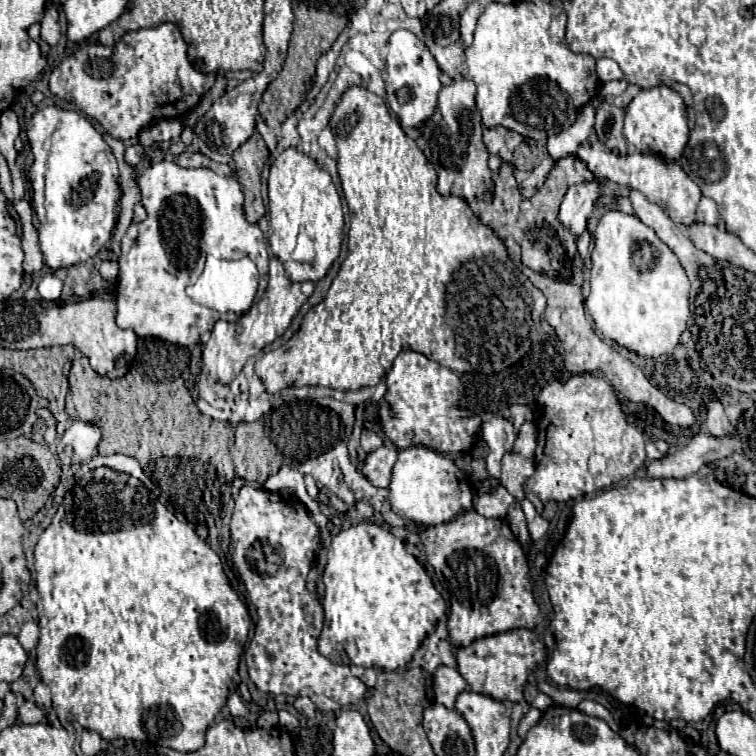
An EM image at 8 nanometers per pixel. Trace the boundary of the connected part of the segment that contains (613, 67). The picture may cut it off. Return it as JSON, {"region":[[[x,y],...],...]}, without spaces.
{"region":[[[599,58],[597,60],[597,76],[601,82],[609,82],[609,80],[621,80],[623,72],[617,66],[617,62],[613,62],[609,58]]]}

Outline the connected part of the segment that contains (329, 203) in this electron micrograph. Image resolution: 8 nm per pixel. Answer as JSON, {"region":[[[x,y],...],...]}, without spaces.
{"region":[[[287,148],[275,158],[267,184],[273,228],[269,238],[271,252],[283,262],[289,280],[321,280],[339,256],[343,242],[343,210],[337,186],[315,158],[297,148]]]}

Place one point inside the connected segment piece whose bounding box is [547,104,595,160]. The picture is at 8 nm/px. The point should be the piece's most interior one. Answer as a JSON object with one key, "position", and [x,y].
{"position":[564,144]}

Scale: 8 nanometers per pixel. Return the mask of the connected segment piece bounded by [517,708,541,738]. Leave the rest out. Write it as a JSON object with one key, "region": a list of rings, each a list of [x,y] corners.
{"region":[[[531,708],[531,710],[521,718],[521,722],[519,722],[519,726],[517,726],[517,734],[523,738],[523,736],[527,734],[527,730],[529,730],[529,728],[533,728],[533,726],[537,724],[539,716],[541,716],[541,712],[539,712],[539,710],[535,710],[535,708]]]}

